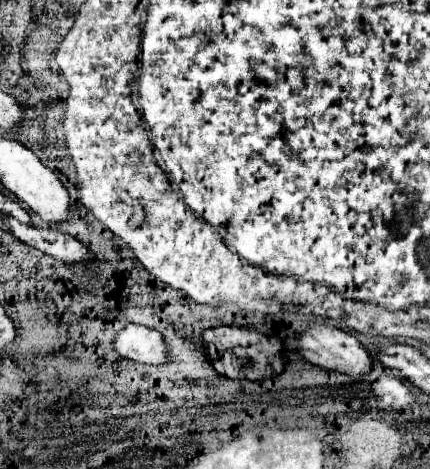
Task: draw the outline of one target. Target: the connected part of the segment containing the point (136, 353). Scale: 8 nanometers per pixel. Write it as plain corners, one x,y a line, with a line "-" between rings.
128,324
126,328
118,330
112,342
112,350
122,358
130,358
142,364
158,366
166,362
166,346
160,332
138,324

